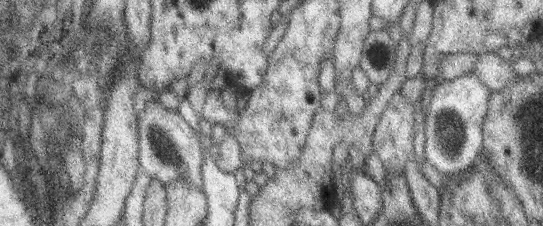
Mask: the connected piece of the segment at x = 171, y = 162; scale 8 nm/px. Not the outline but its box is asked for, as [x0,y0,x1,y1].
[136,100,211,190]

